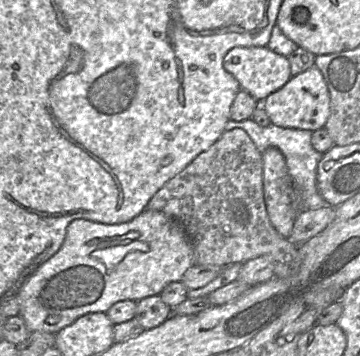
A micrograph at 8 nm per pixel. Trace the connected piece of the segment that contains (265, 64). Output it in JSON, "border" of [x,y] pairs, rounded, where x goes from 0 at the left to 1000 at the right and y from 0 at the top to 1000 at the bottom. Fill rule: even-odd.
{"border":[[[742,129],[650,132],[622,160],[619,188],[714,284],[731,284],[811,213],[800,163]]]}

